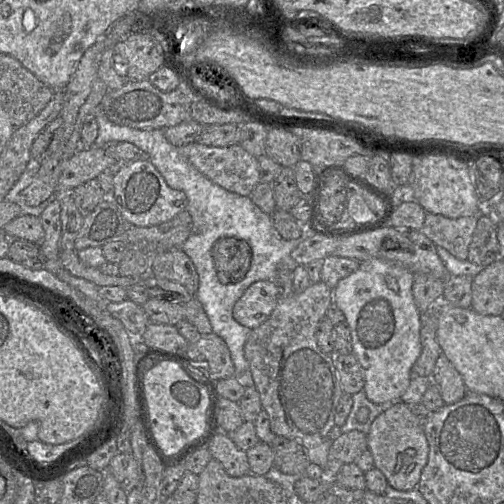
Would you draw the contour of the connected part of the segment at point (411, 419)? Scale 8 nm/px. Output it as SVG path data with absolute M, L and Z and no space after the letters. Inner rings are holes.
M395 401L387 405L372 422L367 434L367 445L374 459L374 467L384 474L389 486L399 491L412 490L418 486L428 461L429 445L423 420L411 411L408 404Z

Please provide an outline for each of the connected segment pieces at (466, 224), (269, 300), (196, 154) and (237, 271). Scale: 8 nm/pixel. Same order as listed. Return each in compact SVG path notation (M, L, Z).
M426 213L422 233L436 246L446 249L458 260L467 260L468 249L477 226L478 216L446 218Z
M271 280L252 283L233 307L233 317L241 325L254 329L266 321L279 301L279 290Z
M198 142L178 147L180 155L213 183L242 196L250 196L260 183L258 158L247 152L240 144L214 147Z
M221 238L212 248L212 257L219 280L224 284L241 282L252 262L249 244L236 238Z

